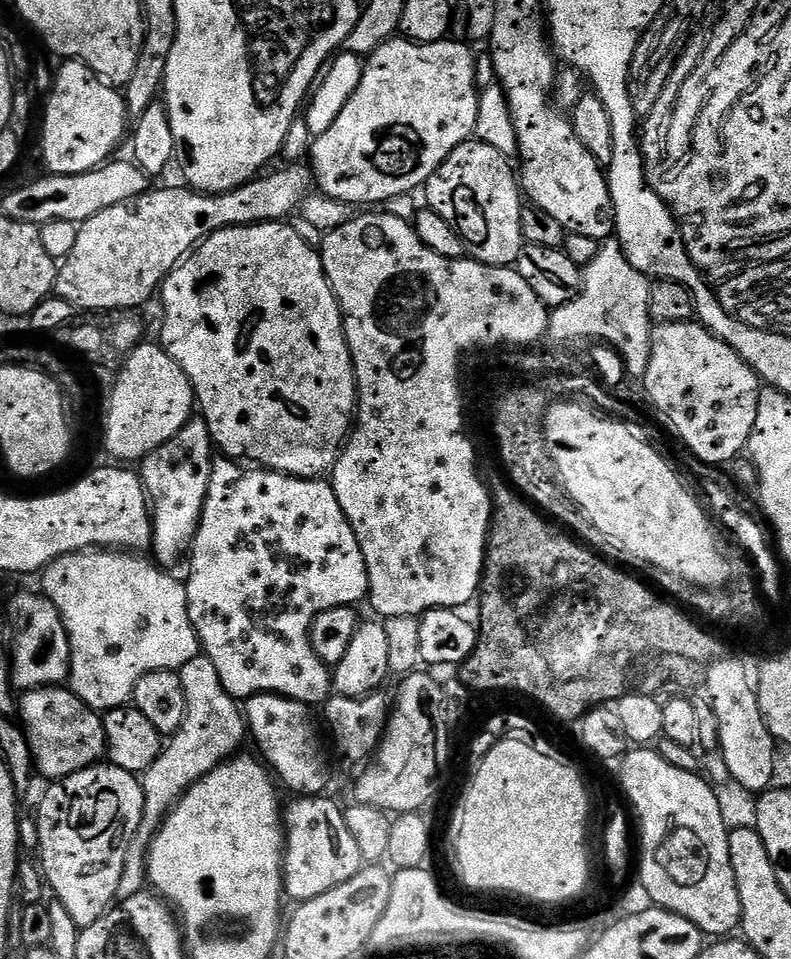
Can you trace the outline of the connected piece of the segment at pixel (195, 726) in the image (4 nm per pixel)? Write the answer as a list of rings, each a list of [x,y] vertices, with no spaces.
[[[201,654],[190,658],[190,662],[186,662],[186,666],[178,671],[186,694],[186,719],[161,747],[160,757],[142,773],[144,813],[130,842],[126,866],[122,866],[122,882],[118,882],[116,891],[117,901],[134,898],[134,894],[145,891],[148,884],[148,848],[181,796],[219,764],[237,755],[243,749],[240,747],[244,744],[244,736],[246,740],[245,713],[237,700],[222,686],[222,678],[218,678],[214,662]]]

